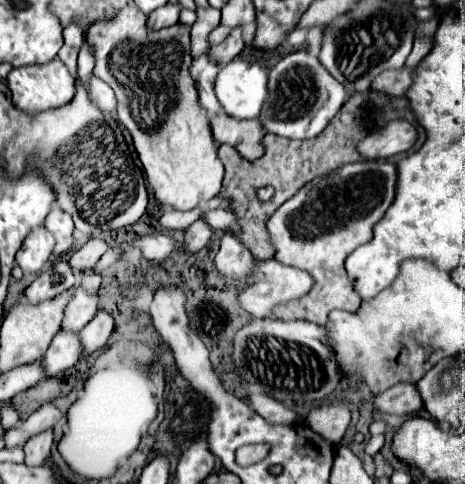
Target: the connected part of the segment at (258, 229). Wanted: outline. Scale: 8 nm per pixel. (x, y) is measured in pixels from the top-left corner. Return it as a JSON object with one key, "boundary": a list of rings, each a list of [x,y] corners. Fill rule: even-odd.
{"boundary":[[[370,91],[370,93],[354,93],[346,103],[344,107],[340,109],[340,115],[336,115],[336,119],[332,119],[332,123],[328,123],[328,127],[314,139],[304,139],[304,141],[292,141],[292,139],[282,139],[282,137],[276,137],[276,135],[264,135],[262,143],[264,143],[264,155],[256,161],[244,161],[238,151],[230,145],[220,145],[218,147],[218,155],[220,155],[220,161],[224,163],[224,169],[226,169],[226,175],[224,175],[224,183],[222,183],[222,189],[220,189],[220,195],[222,199],[228,201],[228,209],[238,217],[238,233],[236,231],[230,231],[226,229],[228,233],[234,233],[248,249],[250,253],[256,257],[256,259],[270,259],[272,253],[274,253],[274,247],[268,243],[268,233],[266,233],[266,221],[268,217],[272,215],[272,211],[276,211],[286,199],[290,199],[294,193],[300,191],[300,187],[304,187],[308,181],[312,181],[314,177],[320,177],[320,175],[328,175],[332,173],[334,169],[346,165],[346,163],[352,163],[352,161],[360,161],[362,157],[358,155],[356,151],[356,143],[366,137],[368,133],[376,131],[376,129],[382,129],[384,123],[388,121],[394,121],[394,119],[404,119],[412,125],[416,125],[416,129],[420,131],[420,141],[422,143],[422,129],[420,125],[416,123],[412,111],[408,109],[408,101],[406,97],[388,97],[388,95],[382,95],[382,93],[376,93],[376,91]],[[266,185],[272,185],[274,187],[274,197],[270,201],[260,201],[256,191],[260,187],[266,187]]]}

